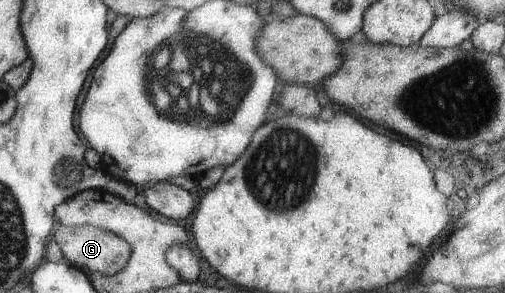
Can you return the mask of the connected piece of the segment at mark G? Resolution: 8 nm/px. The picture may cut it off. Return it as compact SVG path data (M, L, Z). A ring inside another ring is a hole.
M60 225L52 234L51 240L59 246L63 260L76 268L80 268L85 273L113 275L127 263L131 253L131 246L123 238L92 225L75 227Z

